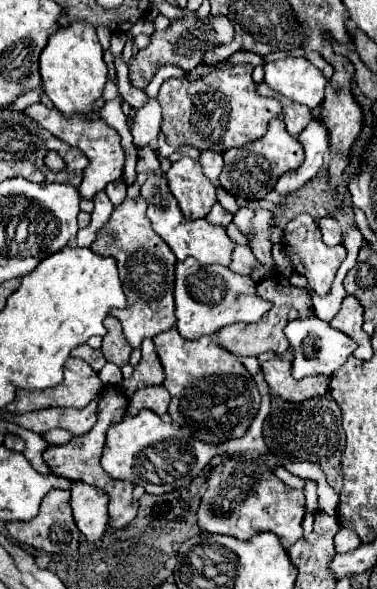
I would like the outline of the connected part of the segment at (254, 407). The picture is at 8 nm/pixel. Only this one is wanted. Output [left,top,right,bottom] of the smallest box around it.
[154,327,260,445]

